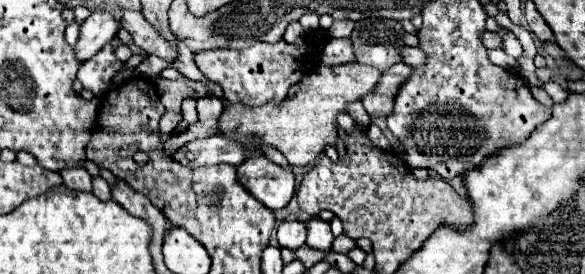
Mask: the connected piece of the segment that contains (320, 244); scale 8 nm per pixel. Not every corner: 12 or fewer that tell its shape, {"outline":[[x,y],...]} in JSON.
{"outline":[[312,218],[306,222],[306,244],[328,252],[332,248],[330,224]]}

